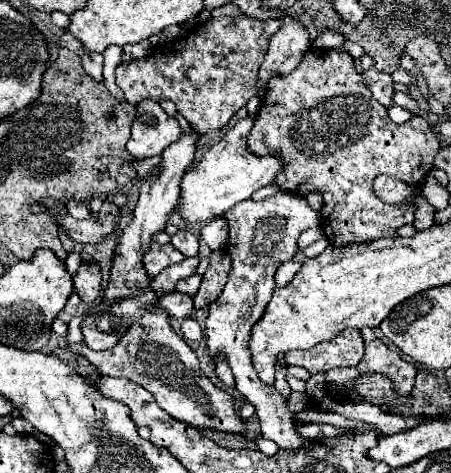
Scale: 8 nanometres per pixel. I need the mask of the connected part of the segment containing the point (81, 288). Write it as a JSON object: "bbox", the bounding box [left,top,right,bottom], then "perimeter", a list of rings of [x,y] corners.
{"bbox":[74,261,102,301],"perimeter":[[[96,261],[82,263],[78,273],[74,275],[74,289],[82,297],[82,301],[94,301],[102,291],[102,269]]]}

